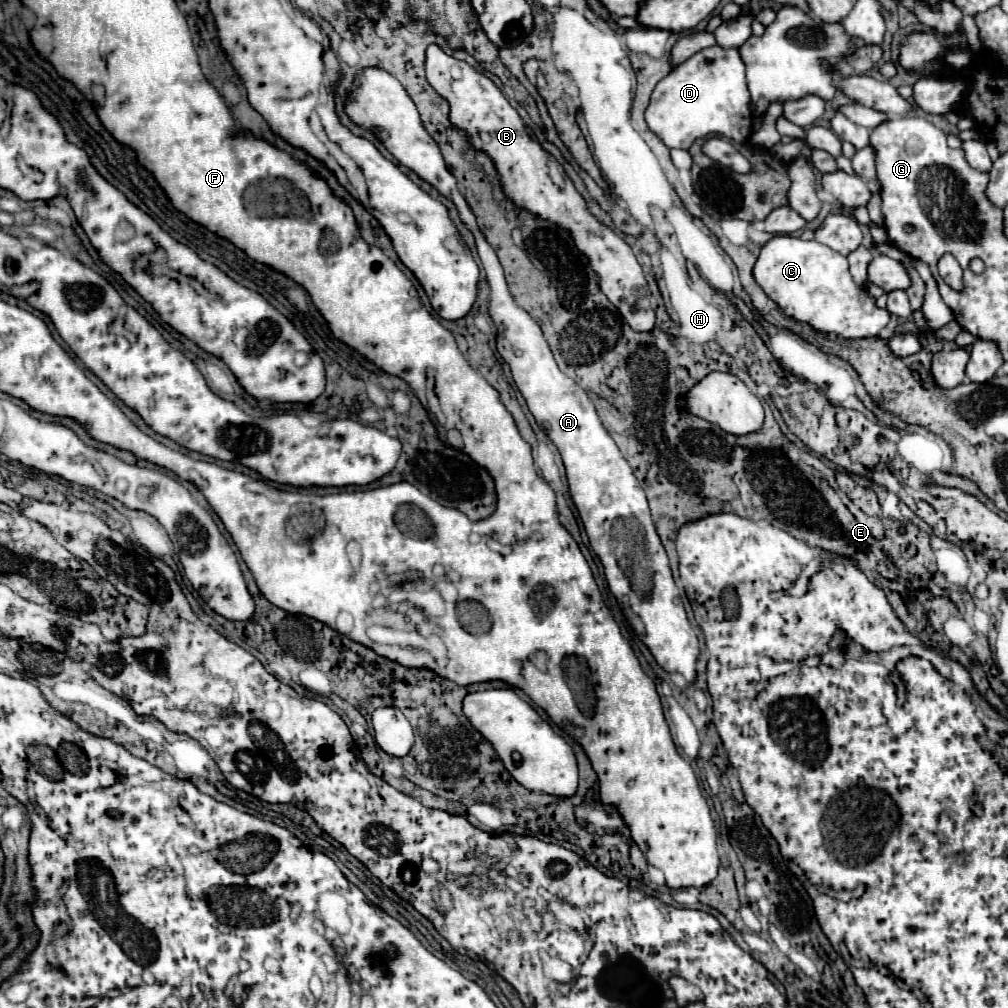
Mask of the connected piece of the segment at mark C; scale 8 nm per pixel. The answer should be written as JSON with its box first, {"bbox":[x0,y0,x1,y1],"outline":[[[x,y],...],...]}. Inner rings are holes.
{"bbox":[753,235,891,339],"outline":[[[775,235],[763,245],[753,277],[789,317],[809,323],[821,333],[837,333],[845,339],[869,339],[877,337],[891,319],[887,309],[879,309],[875,297],[853,281],[847,257],[817,241]]]}

